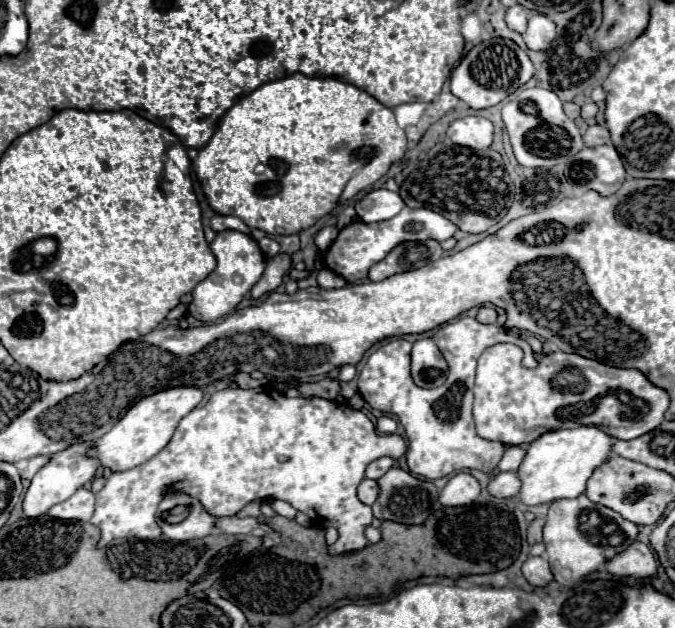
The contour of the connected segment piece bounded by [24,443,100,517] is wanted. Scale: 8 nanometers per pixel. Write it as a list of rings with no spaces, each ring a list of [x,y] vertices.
[[[76,443],[56,455],[50,455],[50,461],[34,475],[34,479],[30,481],[30,487],[24,495],[24,517],[46,515],[52,505],[68,499],[72,493],[76,493],[76,489],[80,489],[86,483],[90,483],[92,479],[96,479],[100,461],[96,461],[96,457],[88,457],[88,449],[92,449],[92,445],[94,443]]]

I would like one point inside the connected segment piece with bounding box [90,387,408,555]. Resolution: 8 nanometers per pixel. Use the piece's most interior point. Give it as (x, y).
(242, 446)

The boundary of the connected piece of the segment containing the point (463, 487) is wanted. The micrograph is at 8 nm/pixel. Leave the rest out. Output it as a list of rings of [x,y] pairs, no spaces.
[[[458,473],[440,491],[438,501],[444,507],[468,507],[468,505],[474,505],[474,493],[478,501],[482,493],[482,485],[478,483],[478,479],[474,479],[470,473]]]

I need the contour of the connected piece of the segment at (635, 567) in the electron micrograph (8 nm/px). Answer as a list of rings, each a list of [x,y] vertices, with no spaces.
[[[636,541],[632,543],[626,551],[616,555],[606,563],[606,569],[612,575],[618,577],[634,577],[634,579],[646,579],[646,577],[656,577],[658,575],[658,565],[652,555],[652,551]]]

